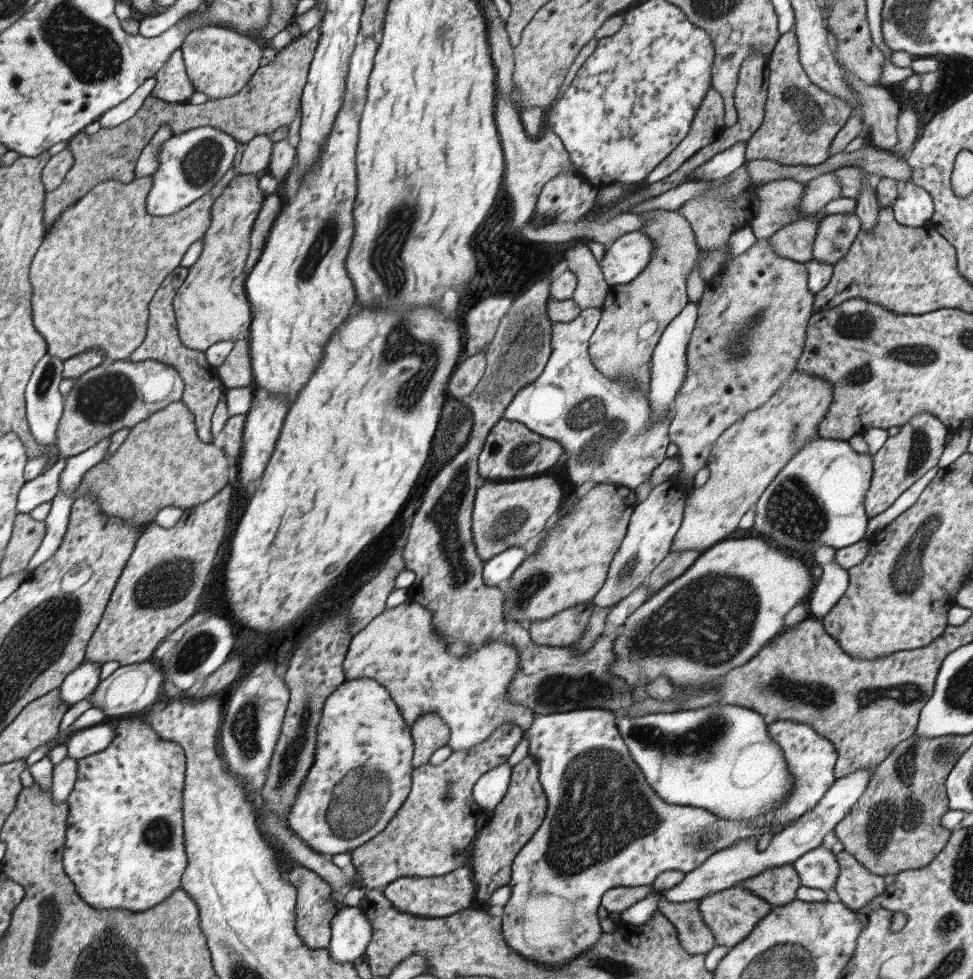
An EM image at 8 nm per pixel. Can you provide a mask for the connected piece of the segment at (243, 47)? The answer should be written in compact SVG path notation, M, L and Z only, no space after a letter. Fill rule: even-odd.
M209 26L188 33L179 49L195 90L206 94L209 100L219 100L235 96L251 82L260 67L263 45L226 27Z

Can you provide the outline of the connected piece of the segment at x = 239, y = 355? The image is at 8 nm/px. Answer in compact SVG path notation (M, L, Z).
M243 335L235 341L233 349L229 352L224 363L217 367L217 372L219 378L222 379L222 383L227 389L242 388L253 383L250 346L247 335Z

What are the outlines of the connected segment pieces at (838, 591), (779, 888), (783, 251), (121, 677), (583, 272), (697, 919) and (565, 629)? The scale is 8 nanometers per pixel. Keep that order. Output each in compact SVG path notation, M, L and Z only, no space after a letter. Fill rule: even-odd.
M824 545L814 552L815 562L822 568L822 577L816 581L815 587L808 596L808 610L814 618L825 617L848 588L848 572L834 562L836 551L838 549Z
M782 865L764 869L759 875L752 876L737 886L746 888L774 907L786 906L796 899L800 885L796 869L792 865Z
M802 217L784 225L769 239L774 252L784 258L805 264L812 260L812 246L819 222L814 217Z
M148 661L124 665L108 678L101 680L88 699L92 707L100 708L108 716L126 716L131 712L140 712L144 708L152 707L158 700L164 680L164 672L156 669Z
M581 242L568 249L564 267L574 272L578 280L571 300L581 310L601 308L611 286L606 282L601 266L590 248Z
M660 897L657 909L672 922L678 933L678 940L690 954L705 955L715 947L710 927L704 923L699 912L700 899L673 903Z
M592 602L582 603L543 621L532 621L528 630L530 638L538 645L572 645L576 640L580 640L580 636L584 636L595 607Z

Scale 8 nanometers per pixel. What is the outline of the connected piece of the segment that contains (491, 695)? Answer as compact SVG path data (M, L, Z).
M409 600L381 612L372 622L360 629L352 637L347 650L343 671L347 680L370 678L377 680L397 704L401 716L412 726L416 718L428 712L438 714L450 730L448 746L452 751L464 750L479 745L504 723L516 723L522 730L532 726L532 720L537 714L522 704L508 699L508 686L520 670L520 651L506 641L486 641L482 647L472 651L470 655L456 655L448 651L448 643L434 632L432 611Z

